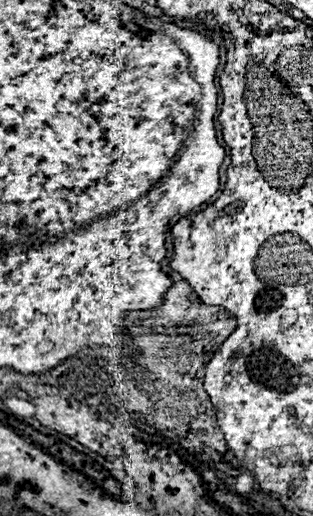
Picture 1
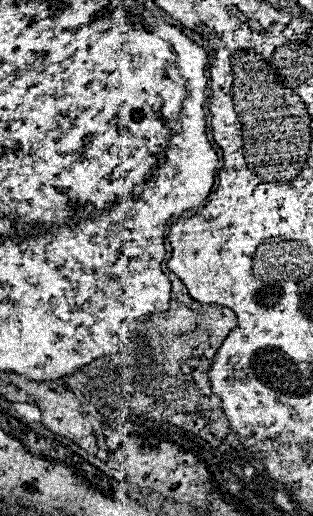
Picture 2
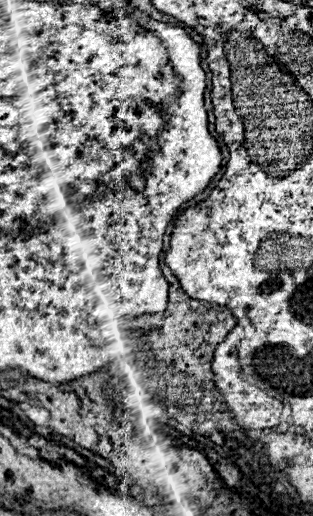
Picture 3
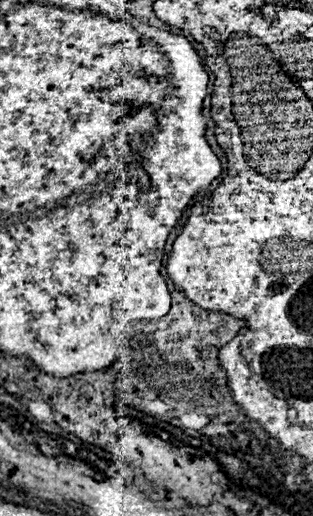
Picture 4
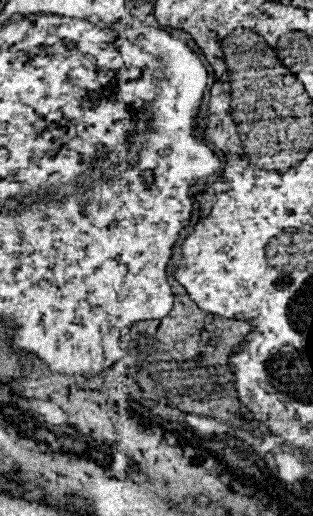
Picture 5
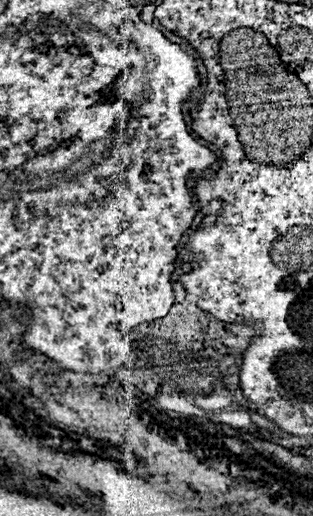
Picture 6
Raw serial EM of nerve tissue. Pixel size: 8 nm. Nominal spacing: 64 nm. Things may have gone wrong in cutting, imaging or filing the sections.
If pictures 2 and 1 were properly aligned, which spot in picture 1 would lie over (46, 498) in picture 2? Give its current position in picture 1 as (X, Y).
(45, 494)

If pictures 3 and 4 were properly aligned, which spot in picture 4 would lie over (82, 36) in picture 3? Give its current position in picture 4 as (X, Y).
(85, 39)

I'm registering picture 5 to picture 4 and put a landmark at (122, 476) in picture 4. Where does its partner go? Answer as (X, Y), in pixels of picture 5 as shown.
(123, 477)

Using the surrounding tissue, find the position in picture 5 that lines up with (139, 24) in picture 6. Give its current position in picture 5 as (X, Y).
(137, 24)

